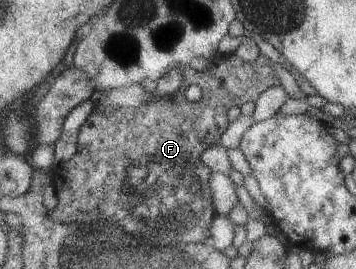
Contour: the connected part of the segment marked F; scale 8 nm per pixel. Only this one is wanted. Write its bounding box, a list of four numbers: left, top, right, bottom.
[49,54,278,246]

